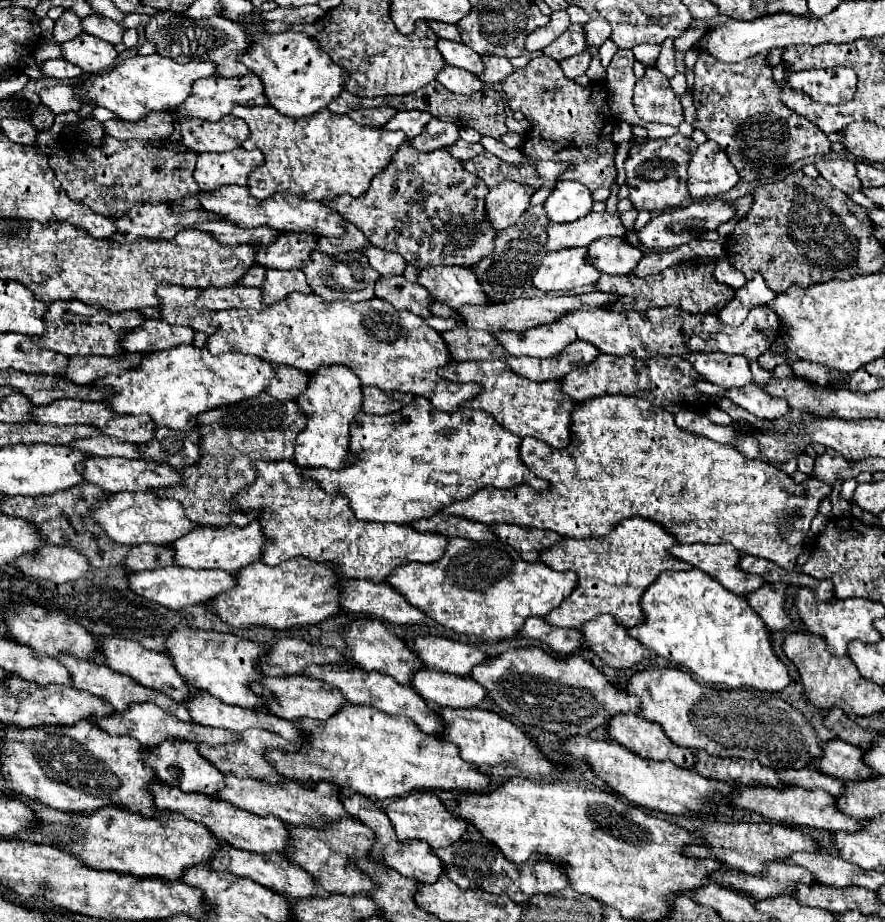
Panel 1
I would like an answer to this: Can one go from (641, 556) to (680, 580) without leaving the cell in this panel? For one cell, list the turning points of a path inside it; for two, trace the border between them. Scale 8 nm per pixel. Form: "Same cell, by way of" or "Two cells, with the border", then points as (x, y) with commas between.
Two cells, with the border (628, 628), (645, 623), (646, 615), (641, 607), (641, 597), (647, 590), (647, 587), (654, 583), (661, 573), (665, 571), (691, 570), (694, 568)

